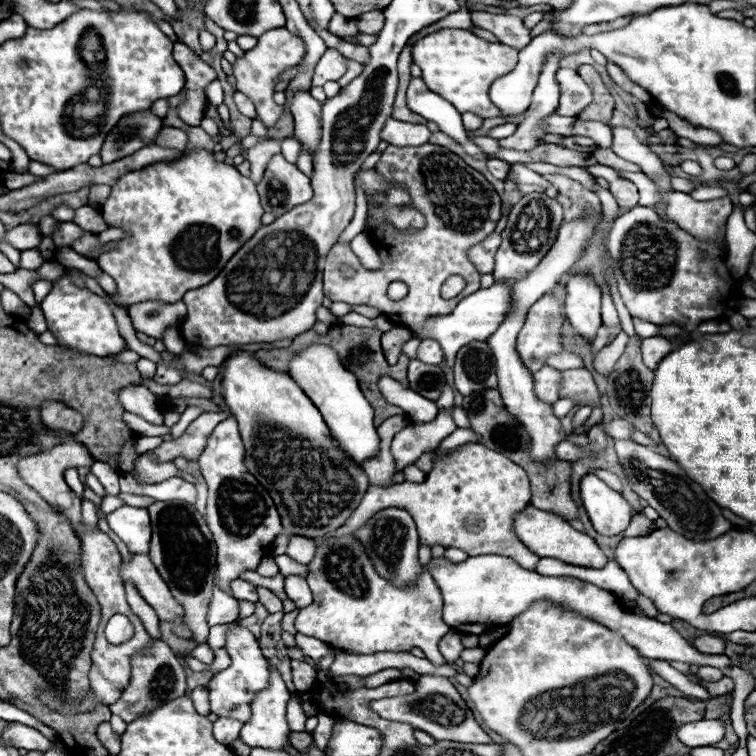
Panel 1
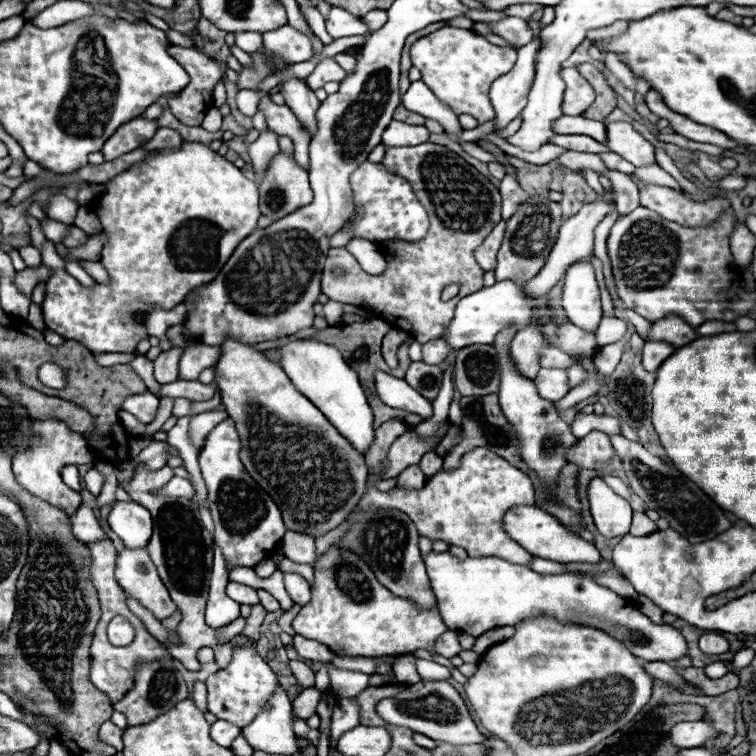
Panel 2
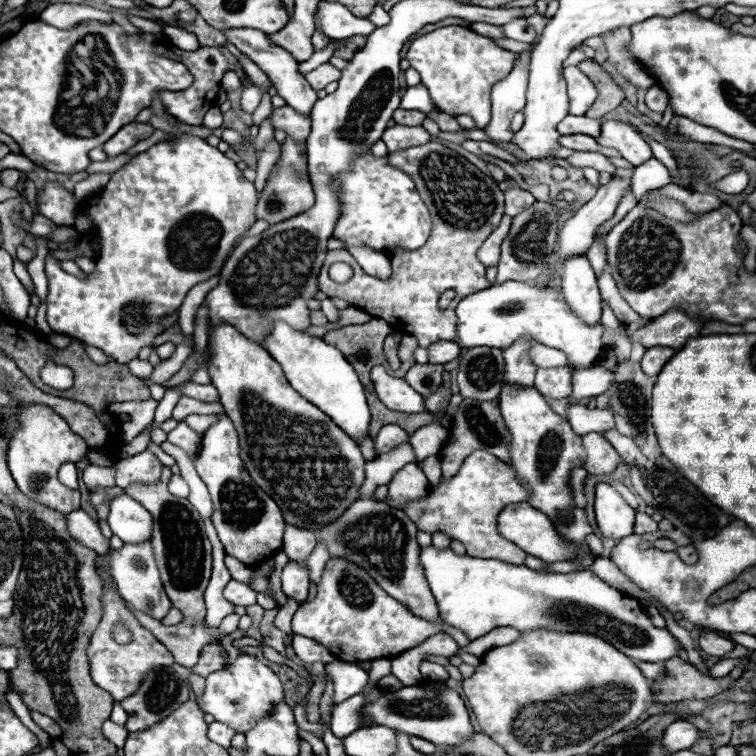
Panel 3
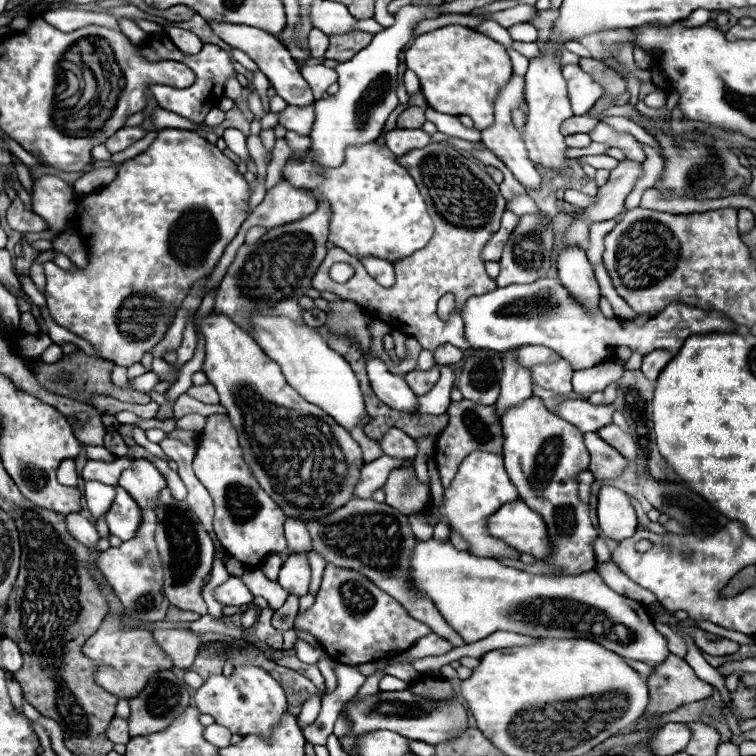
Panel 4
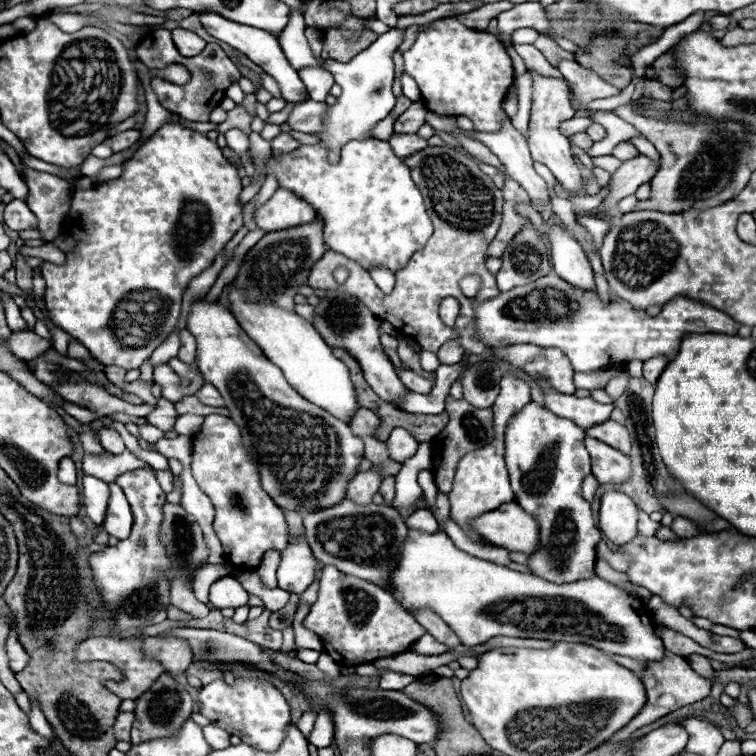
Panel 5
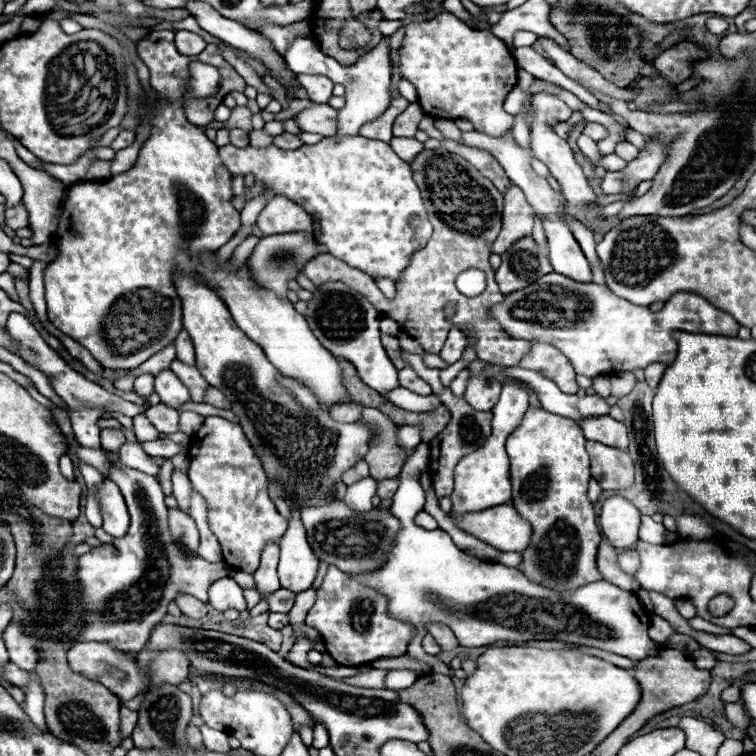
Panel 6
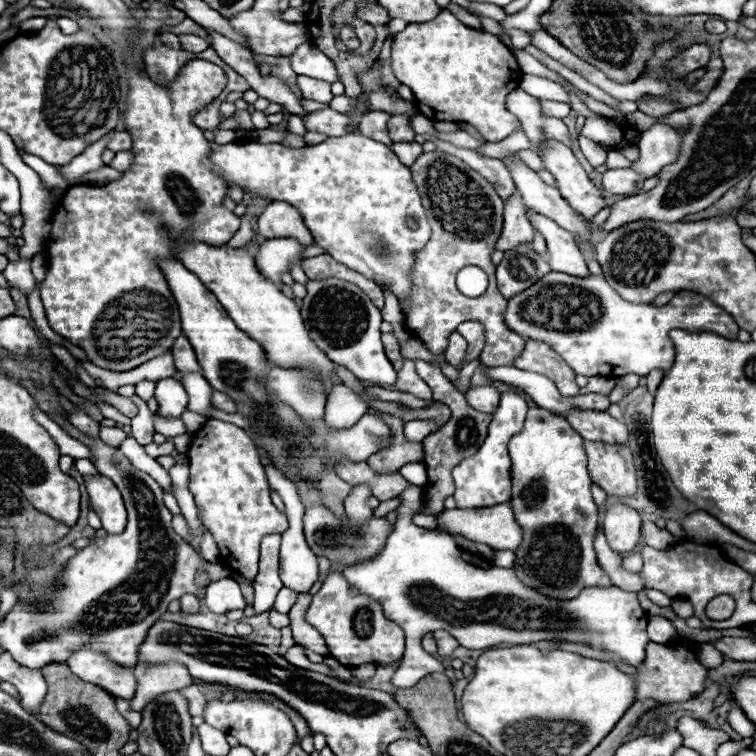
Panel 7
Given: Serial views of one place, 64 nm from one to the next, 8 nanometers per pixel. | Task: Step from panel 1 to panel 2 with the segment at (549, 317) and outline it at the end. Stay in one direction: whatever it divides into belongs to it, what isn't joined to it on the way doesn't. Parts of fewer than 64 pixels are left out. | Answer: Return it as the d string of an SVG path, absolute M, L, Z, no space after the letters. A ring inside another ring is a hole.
M538 324L528 326L514 336L514 340L510 344L510 358L520 376L524 376L528 380L536 378L536 372L540 370L538 354L540 354L540 348L544 348L544 346L550 346L550 344L542 336Z

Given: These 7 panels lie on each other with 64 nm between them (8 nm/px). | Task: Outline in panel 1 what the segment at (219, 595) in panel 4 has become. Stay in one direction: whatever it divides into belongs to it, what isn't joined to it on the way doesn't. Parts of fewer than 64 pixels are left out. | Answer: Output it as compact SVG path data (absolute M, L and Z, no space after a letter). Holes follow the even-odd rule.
M232 580L230 582L230 590L232 590L232 596L236 600L248 600L248 602L258 602L258 594L256 594L256 588L244 580Z

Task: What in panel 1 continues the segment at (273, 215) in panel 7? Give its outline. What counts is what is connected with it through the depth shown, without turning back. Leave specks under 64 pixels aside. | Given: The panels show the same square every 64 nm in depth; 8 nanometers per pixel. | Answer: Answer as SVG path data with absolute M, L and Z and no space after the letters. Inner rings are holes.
M274 154L266 166L264 178L258 184L264 212L282 216L298 204L312 200L310 178L302 174L294 164L286 162L282 154Z

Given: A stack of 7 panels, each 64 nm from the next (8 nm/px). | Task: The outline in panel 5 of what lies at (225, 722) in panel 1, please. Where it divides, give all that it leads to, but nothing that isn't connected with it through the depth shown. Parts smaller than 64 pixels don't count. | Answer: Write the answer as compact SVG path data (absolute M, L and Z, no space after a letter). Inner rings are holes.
M204 726L202 732L204 732L206 742L208 742L214 750L222 750L222 748L228 748L228 746L230 746L230 734L224 732L222 728L216 728L216 726Z

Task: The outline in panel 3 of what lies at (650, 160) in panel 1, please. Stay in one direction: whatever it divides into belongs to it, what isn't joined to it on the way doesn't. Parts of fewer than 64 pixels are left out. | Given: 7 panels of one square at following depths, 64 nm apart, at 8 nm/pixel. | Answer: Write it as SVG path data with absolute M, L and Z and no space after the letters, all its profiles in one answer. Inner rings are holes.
M616 120L602 122L602 130L596 142L600 146L616 148L633 166L639 166L652 156L647 142L629 124Z

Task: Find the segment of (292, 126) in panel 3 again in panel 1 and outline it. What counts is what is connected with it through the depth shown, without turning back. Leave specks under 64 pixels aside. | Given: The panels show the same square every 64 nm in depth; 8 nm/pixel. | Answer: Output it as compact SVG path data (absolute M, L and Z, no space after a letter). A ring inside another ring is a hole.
M276 28L276 30L264 32L258 38L258 46L254 50L248 50L242 58L236 60L234 64L236 89L248 94L254 100L256 112L266 126L272 128L284 116L284 106L278 106L272 98L274 96L274 68L296 66L302 62L304 56L306 56L306 44L298 36L288 32L286 28ZM306 146L300 148L300 156L298 156L298 160L296 160L296 166L298 166L306 176L312 176L312 156L308 154Z

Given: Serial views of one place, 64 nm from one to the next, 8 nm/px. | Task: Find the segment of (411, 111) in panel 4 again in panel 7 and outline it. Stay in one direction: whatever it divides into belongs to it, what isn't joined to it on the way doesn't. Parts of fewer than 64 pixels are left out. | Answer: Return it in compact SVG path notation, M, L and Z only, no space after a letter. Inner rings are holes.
M392 116L388 120L388 134L392 142L412 142L414 140L410 120L412 116Z

